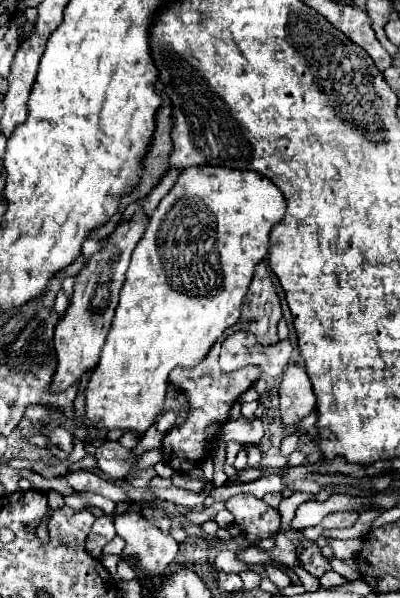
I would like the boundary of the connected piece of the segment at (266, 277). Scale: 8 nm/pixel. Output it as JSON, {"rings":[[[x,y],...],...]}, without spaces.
{"rings":[[[257,266],[245,302],[241,306],[241,318],[231,330],[249,330],[257,336],[259,344],[275,344],[277,322],[281,318],[281,304],[267,266]]]}

